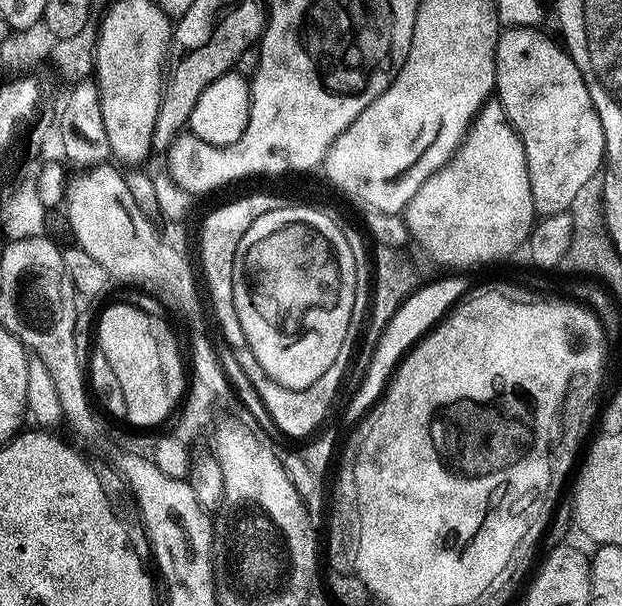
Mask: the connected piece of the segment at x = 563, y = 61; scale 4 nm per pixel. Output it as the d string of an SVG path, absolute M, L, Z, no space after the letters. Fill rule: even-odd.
M507 28L499 34L494 52L494 93L504 109L507 122L524 147L535 212L539 216L555 215L570 211L578 194L589 185L590 178L594 174L595 178L603 170L606 158L604 131L592 97L584 85L584 77L580 69L576 69L576 61L572 61L565 46L536 31L516 28Z

